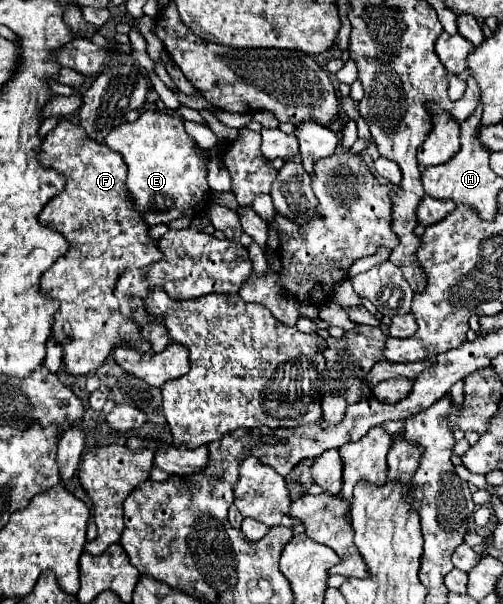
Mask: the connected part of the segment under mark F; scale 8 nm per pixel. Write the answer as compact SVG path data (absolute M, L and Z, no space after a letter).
M62 119L44 139L40 161L44 167L52 167L66 175L66 189L62 195L54 197L40 213L40 223L56 229L70 241L70 251L54 261L54 265L42 275L42 293L60 301L60 309L54 315L52 335L64 347L64 367L70 375L88 375L96 371L108 357L110 349L118 343L138 341L140 327L132 319L126 319L120 313L118 301L114 297L114 287L118 277L128 267L146 267L162 259L162 251L158 251L156 241L150 237L148 223L142 223L142 213L134 207L134 199L126 191L126 163L124 159L108 151L104 143L94 143L86 139L86 131L76 121Z

